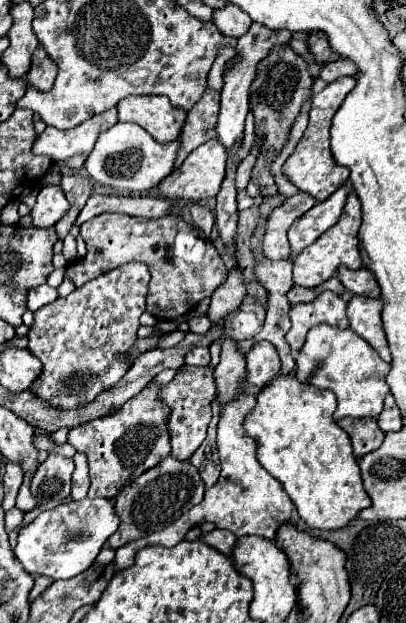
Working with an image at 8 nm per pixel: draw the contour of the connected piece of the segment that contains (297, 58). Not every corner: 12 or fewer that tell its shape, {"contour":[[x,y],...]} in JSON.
{"contour":[[277,45],[257,63],[251,113],[263,135],[251,181],[279,193],[271,165],[313,93],[307,61]]}

